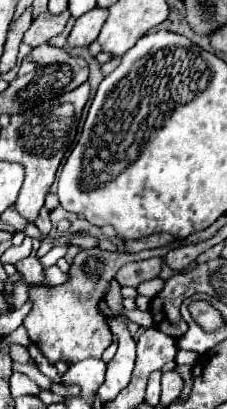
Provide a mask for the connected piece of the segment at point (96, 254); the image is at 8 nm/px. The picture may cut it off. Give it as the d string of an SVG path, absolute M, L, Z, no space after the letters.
M100 247L82 249L74 263L70 265L70 279L56 287L32 285L30 287L30 303L32 309L24 319L24 327L42 355L50 361L64 361L68 365L88 359L88 357L102 357L104 349L112 343L112 331L106 323L106 315L100 311L98 303L110 291L110 281L114 279L116 271L128 263L138 261L142 257L158 255L158 251L140 251L140 253L112 253Z

